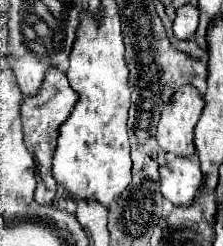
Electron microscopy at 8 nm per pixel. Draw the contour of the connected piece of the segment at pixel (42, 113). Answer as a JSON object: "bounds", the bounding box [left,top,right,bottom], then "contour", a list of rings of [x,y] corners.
{"bounds":[21,69,77,203],"contour":[[[51,69],[45,75],[45,81],[41,85],[39,95],[35,99],[25,99],[23,105],[21,105],[21,121],[23,121],[23,133],[25,133],[25,147],[27,147],[27,151],[37,161],[35,201],[39,201],[39,203],[51,203],[53,197],[55,197],[57,183],[55,183],[55,179],[51,175],[51,155],[55,151],[55,143],[57,143],[57,135],[59,135],[59,125],[71,113],[71,107],[73,107],[75,99],[77,99],[77,95],[75,95],[73,87],[69,85],[67,77],[63,73]]]}

